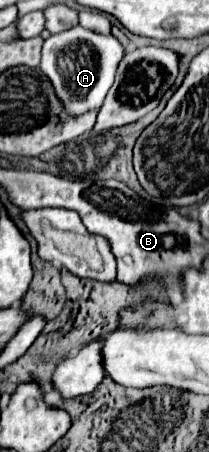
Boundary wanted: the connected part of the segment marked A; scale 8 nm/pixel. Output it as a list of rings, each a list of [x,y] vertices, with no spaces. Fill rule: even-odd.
[[[76,26],[76,28],[70,28],[68,32],[52,34],[44,42],[40,70],[52,82],[54,92],[64,106],[64,112],[70,118],[78,118],[102,106],[122,56],[124,56],[124,48],[112,34],[100,36],[96,32],[88,32],[82,26]]]

